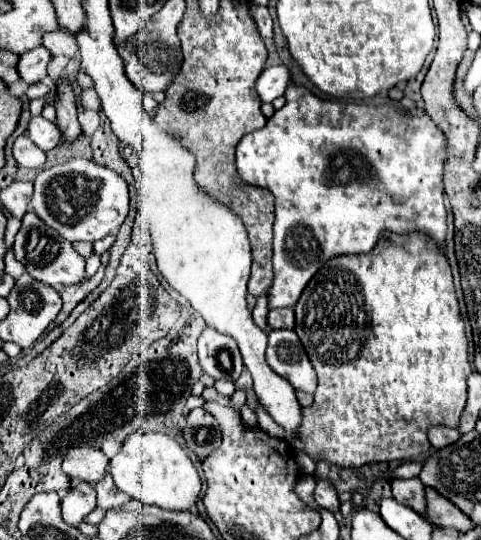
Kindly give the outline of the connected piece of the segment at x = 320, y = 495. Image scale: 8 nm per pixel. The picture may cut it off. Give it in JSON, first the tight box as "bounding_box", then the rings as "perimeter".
{"bounding_box":[313,477,341,511],"perimeter":[[[315,477],[315,481],[317,481],[315,493],[313,493],[315,501],[317,501],[323,509],[327,509],[327,511],[339,511],[341,503],[339,503],[339,495],[337,495],[335,487],[333,487],[327,479],[319,479],[319,477]]]}

